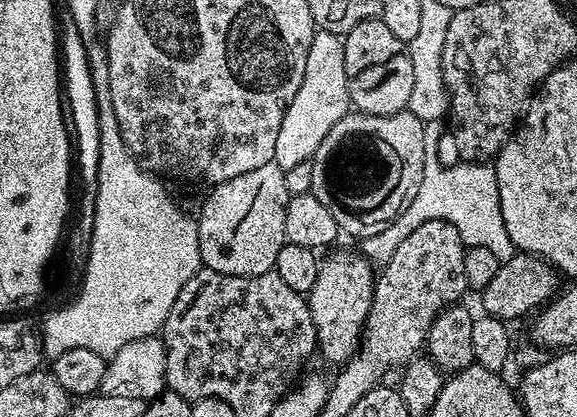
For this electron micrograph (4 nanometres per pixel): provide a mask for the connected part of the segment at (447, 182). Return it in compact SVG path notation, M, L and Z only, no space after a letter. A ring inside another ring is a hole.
M442 121L425 122L424 131L424 179L412 200L402 208L400 216L395 217L389 225L379 229L376 235L363 237L360 249L371 262L385 263L390 256L420 227L432 219L452 223L460 235L462 244L467 247L485 247L496 255L498 262L508 260L516 252L508 227L504 227L504 215L500 211L500 191L498 180L490 163L444 163L438 158L438 144L444 132Z

